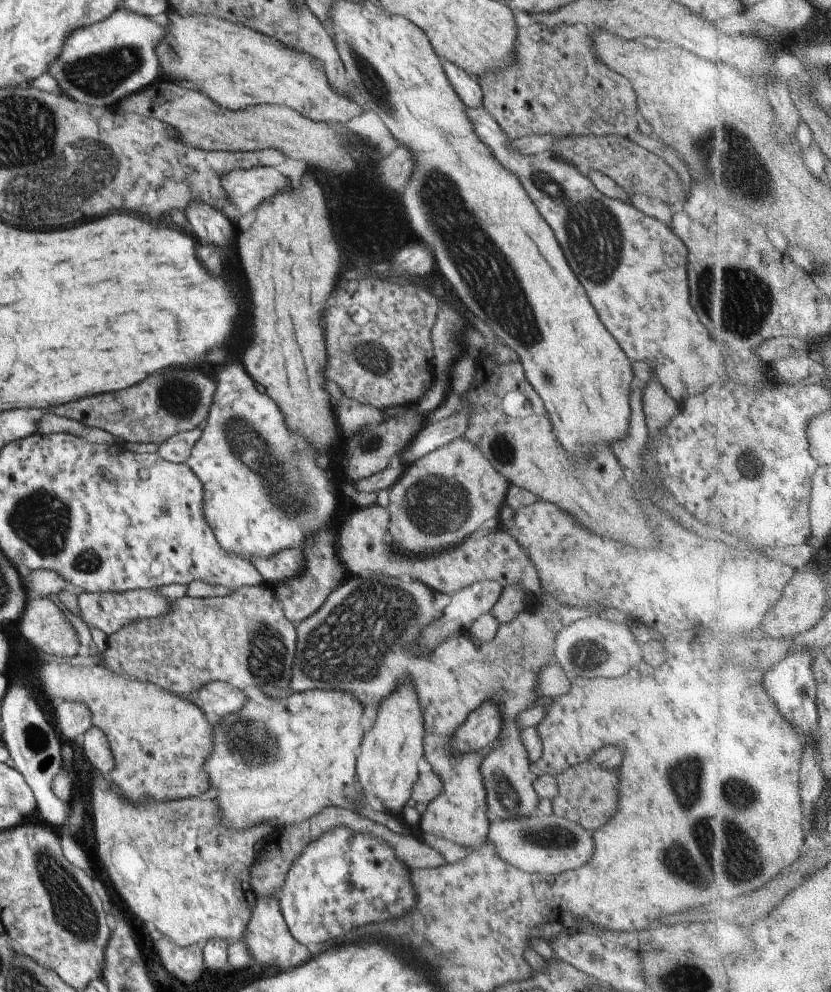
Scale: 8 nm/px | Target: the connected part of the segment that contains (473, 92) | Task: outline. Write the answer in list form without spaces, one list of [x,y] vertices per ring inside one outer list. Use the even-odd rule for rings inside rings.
[[[442,60],[442,68],[446,78],[450,80],[452,88],[456,90],[456,94],[460,96],[462,102],[470,108],[480,108],[483,106],[484,94],[482,92],[479,81],[471,77],[468,72],[464,72],[462,68],[458,68],[456,64]]]

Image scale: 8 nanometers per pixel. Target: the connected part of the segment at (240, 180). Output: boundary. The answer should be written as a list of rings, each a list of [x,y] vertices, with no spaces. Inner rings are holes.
[[[260,166],[260,168],[250,168],[250,170],[232,170],[232,172],[224,174],[222,176],[222,188],[228,194],[228,198],[226,198],[228,204],[224,205],[224,211],[236,228],[237,221],[242,220],[242,216],[256,208],[262,200],[274,198],[278,192],[290,190],[293,187],[290,177],[280,172],[280,170],[275,167]]]

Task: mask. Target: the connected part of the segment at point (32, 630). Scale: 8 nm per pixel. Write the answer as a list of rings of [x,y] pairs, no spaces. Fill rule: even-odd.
[[[48,597],[28,598],[17,626],[26,642],[47,655],[72,658],[78,652],[80,639],[76,629]]]

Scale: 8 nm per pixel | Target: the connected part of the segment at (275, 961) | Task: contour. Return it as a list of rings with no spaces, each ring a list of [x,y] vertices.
[[[277,896],[255,898],[255,905],[242,938],[248,952],[254,956],[254,962],[260,962],[264,966],[292,968],[292,966],[298,966],[310,958],[310,952],[306,952],[308,947],[296,942],[290,934],[288,925],[282,916]]]

